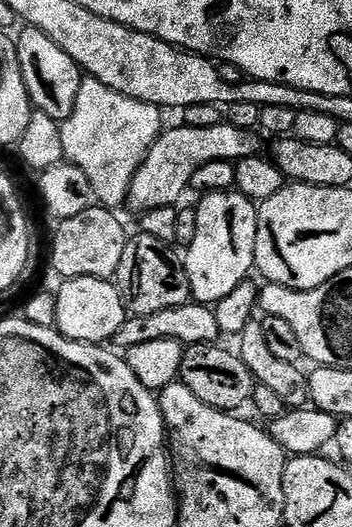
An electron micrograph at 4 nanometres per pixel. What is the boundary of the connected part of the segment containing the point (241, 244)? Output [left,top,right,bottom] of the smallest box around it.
[184,189,258,305]

